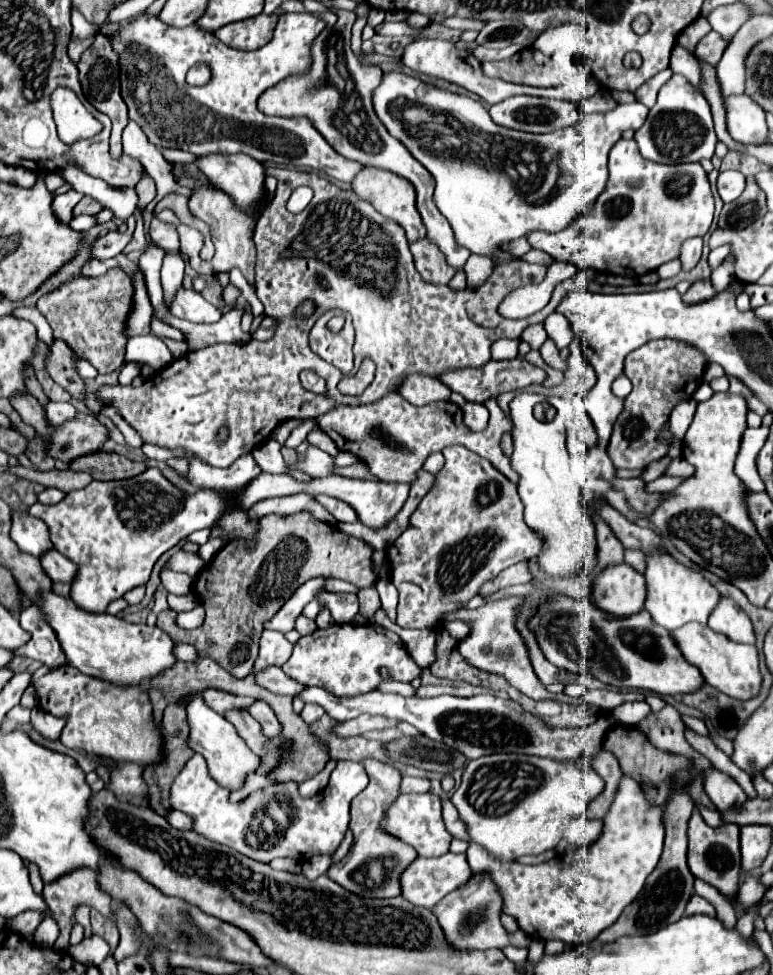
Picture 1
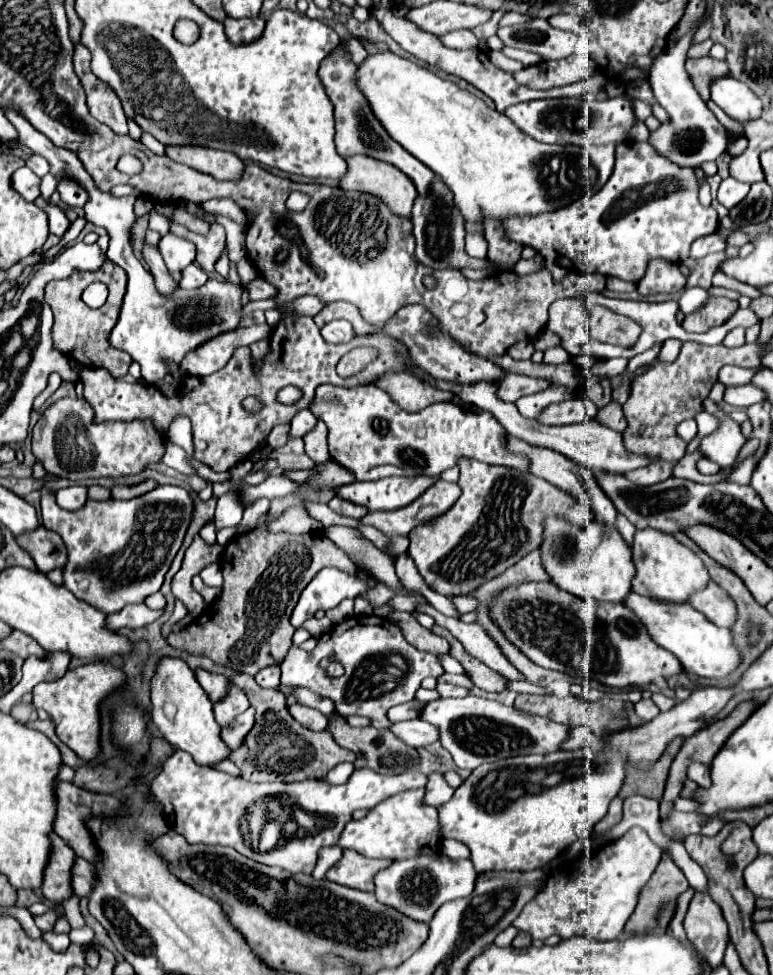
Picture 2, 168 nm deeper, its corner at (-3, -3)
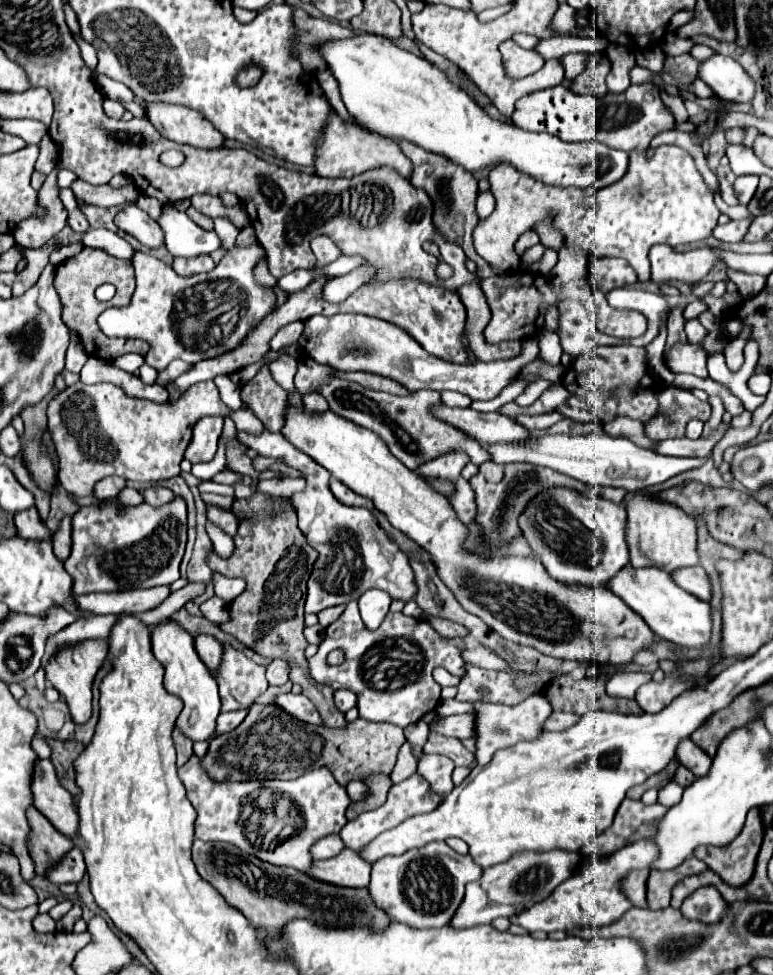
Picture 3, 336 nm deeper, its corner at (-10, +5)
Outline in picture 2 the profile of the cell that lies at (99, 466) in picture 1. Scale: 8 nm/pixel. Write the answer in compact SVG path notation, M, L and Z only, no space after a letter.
M147 478L145 482L141 482L141 484L133 484L133 486L113 486L111 488L111 496L113 498L133 498L133 496L139 496L139 494L145 494L145 492L149 492L149 490L153 490L157 486L157 482L155 480L151 480L151 478Z

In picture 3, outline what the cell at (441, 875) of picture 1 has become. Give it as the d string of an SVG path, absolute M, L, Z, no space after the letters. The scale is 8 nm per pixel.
M430 842L422 848L404 852L402 856L380 858L372 866L368 884L370 898L382 908L390 920L406 922L414 928L442 928L458 910L464 896L464 886L482 876L482 868L470 856L460 856L446 842Z

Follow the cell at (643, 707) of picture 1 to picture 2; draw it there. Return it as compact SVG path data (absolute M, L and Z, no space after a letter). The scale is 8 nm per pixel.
M639 700L635 704L635 714L643 720L643 722L649 722L653 720L657 714L659 714L659 708L653 704L653 700Z

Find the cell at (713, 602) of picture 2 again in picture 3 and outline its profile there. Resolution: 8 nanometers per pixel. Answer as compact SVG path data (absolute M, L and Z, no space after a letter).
M700 566L678 568L678 572L670 572L670 576L680 588L694 594L696 598L700 598L704 602L710 600L710 580Z

